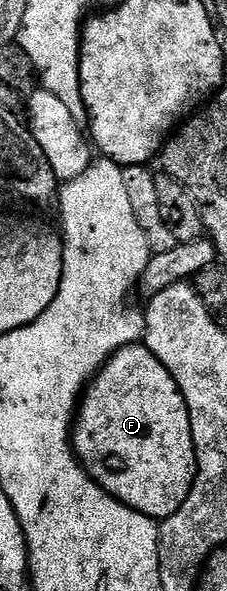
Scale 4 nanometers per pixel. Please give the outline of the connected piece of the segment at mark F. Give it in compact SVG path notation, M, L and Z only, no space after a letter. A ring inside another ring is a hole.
M146 344L122 349L100 370L77 410L73 431L77 456L103 490L146 517L171 517L189 499L195 485L197 458L187 400L173 375Z

